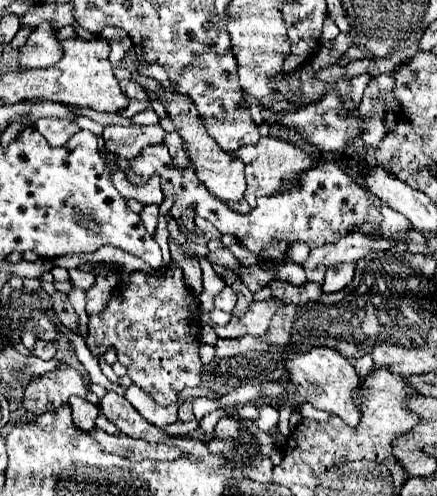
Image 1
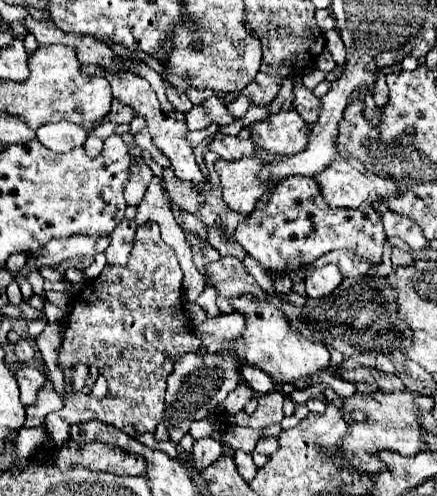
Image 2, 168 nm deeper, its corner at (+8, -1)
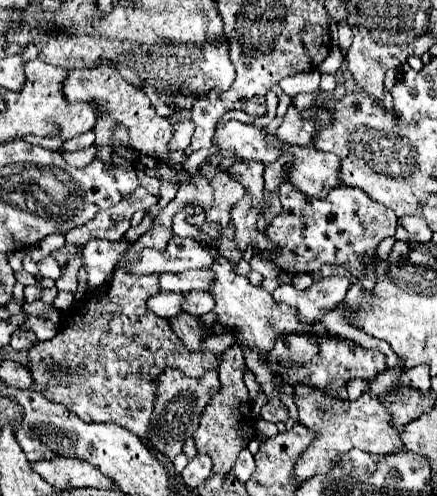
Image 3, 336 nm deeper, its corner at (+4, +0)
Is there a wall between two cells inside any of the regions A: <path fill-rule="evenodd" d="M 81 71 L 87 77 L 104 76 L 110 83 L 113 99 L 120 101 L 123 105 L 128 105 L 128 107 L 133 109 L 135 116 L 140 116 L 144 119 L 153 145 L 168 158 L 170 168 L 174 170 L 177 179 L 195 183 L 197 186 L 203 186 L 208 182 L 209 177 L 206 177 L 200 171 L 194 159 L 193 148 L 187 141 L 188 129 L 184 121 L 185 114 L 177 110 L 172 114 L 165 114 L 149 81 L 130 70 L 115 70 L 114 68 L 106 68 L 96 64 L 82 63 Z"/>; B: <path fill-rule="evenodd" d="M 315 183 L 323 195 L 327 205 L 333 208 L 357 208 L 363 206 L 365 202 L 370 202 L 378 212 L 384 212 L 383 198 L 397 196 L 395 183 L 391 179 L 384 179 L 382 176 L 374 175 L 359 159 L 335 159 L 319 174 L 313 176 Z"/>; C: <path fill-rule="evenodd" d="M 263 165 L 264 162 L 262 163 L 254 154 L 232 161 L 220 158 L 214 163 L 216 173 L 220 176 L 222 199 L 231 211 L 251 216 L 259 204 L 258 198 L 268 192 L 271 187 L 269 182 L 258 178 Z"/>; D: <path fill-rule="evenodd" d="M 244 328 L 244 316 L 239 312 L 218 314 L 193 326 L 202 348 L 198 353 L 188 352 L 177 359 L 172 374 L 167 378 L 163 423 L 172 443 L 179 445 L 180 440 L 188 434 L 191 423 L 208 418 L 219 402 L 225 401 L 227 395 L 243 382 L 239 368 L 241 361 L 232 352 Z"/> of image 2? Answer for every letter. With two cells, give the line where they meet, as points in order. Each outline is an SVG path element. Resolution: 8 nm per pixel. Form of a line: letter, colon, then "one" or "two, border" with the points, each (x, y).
A: one
B: one
C: one
D: two, border (237, 341), (233, 340), (226, 349), (220, 352), (211, 353), (202, 348)

